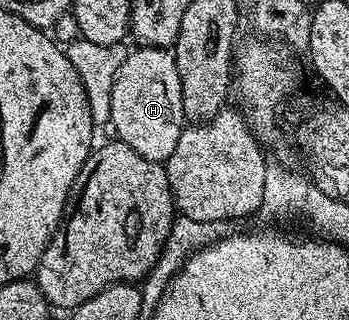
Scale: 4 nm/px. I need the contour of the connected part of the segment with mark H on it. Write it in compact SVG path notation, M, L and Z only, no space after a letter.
M138 47L122 63L112 85L109 124L122 143L129 145L146 160L167 162L186 120L182 109L182 83L175 54L167 48Z

